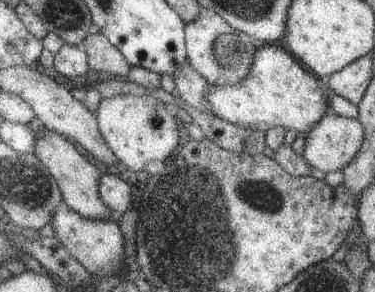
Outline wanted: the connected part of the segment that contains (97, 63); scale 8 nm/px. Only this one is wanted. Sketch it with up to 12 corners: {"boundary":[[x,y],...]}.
{"boundary":[[100,32],[80,47],[89,68],[124,79],[130,69],[122,53]]}

